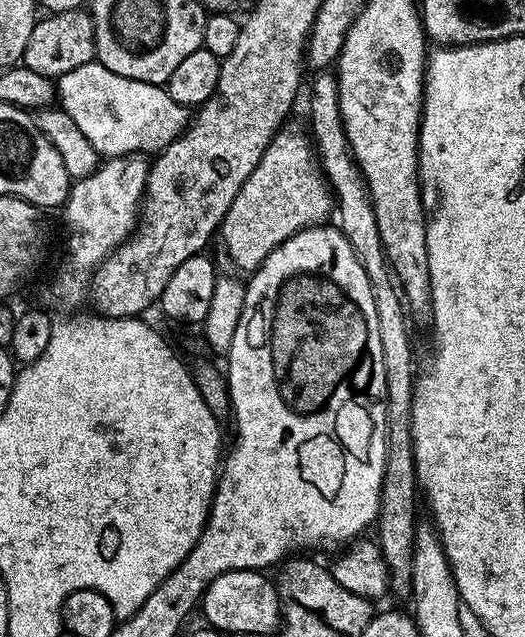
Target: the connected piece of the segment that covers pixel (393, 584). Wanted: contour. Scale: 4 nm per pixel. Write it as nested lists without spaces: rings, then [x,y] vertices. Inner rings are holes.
[[[330,71],[319,72],[310,95],[310,135],[316,155],[336,200],[338,228],[352,243],[358,262],[365,269],[373,287],[376,317],[379,320],[380,341],[384,350],[386,385],[386,461],[381,483],[381,505],[374,524],[376,540],[381,554],[388,563],[390,590],[393,596],[410,597],[412,559],[414,558],[416,519],[416,495],[418,496],[417,469],[415,467],[414,441],[411,438],[411,407],[414,399],[416,372],[412,365],[412,347],[408,335],[406,309],[395,280],[387,266],[379,228],[376,227],[375,209],[371,205],[366,181],[351,155],[347,133],[344,131],[339,105],[337,76]]]

